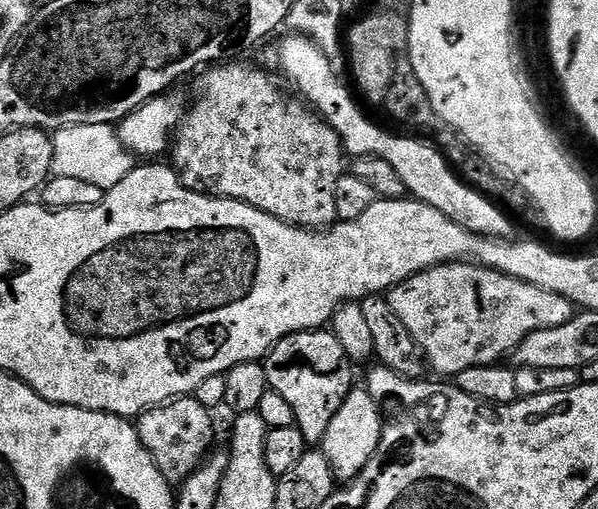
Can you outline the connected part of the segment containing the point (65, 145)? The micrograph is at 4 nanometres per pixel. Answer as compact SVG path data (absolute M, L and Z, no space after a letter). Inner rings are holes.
M72 125L66 129L58 129L53 138L53 171L52 176L68 175L71 179L84 179L87 183L95 183L95 187L106 191L114 189L135 168L135 158L125 144L121 142L121 134L113 125Z

